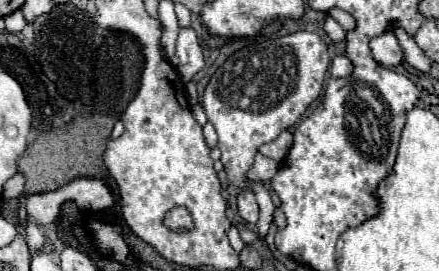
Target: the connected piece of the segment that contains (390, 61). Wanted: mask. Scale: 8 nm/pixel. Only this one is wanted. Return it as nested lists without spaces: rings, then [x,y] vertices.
[[[392,31],[384,33],[380,37],[374,37],[370,41],[370,49],[372,49],[374,59],[384,67],[396,67],[404,61],[402,47],[400,47],[400,43]]]

